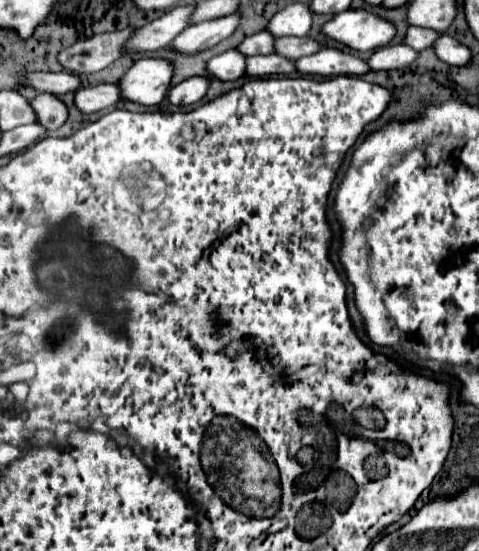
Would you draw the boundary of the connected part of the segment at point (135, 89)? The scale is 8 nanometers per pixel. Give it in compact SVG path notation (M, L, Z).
M141 58L117 82L119 94L123 100L141 106L157 106L165 98L171 76L173 76L171 62Z

